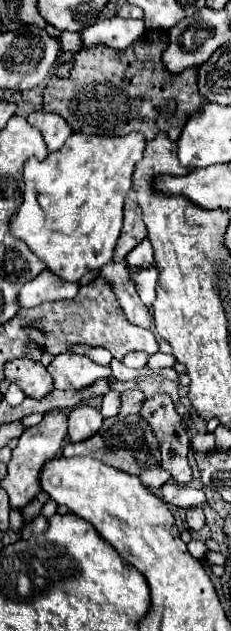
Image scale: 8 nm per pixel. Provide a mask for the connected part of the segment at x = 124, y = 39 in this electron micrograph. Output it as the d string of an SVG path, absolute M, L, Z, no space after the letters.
M118 16L108 20L98 20L92 26L86 26L82 30L82 42L86 46L92 44L106 44L114 50L128 48L134 40L138 40L144 32L142 20L122 20Z

